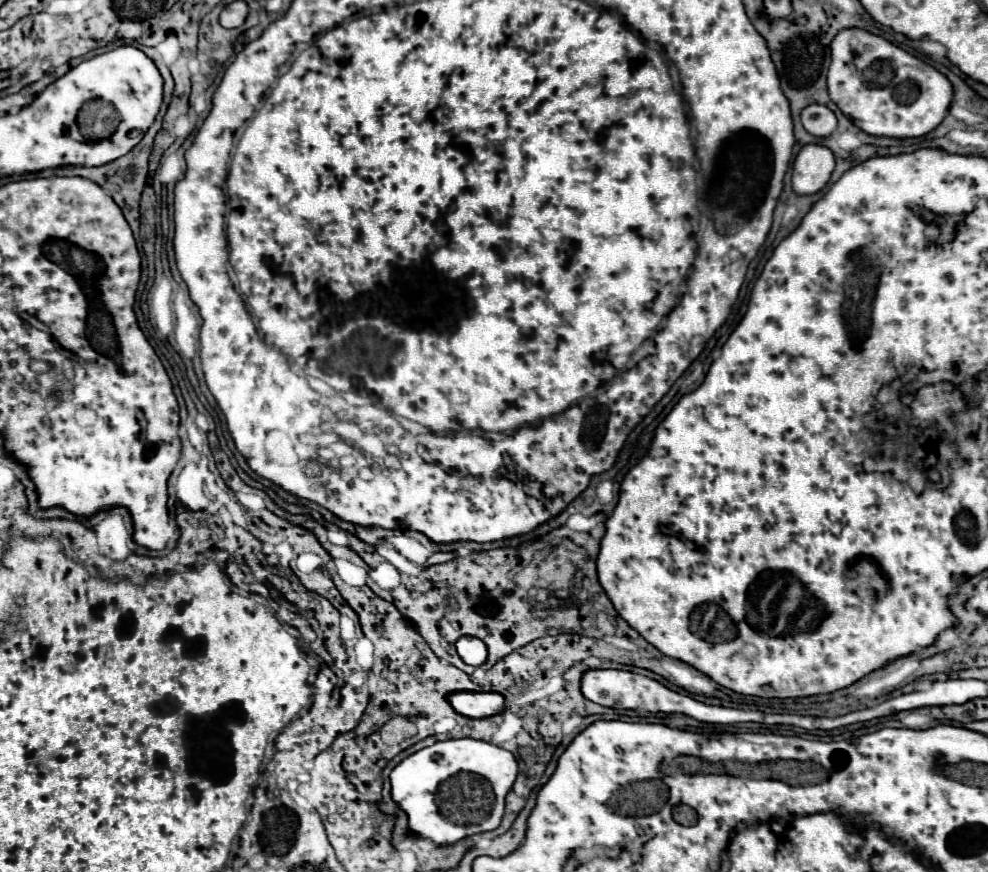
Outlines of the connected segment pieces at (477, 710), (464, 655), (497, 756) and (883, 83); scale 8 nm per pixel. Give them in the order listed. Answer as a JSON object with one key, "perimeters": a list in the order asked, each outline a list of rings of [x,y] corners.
{"perimeters":[[[[457,691],[447,697],[451,707],[465,717],[471,719],[483,719],[497,715],[505,709],[505,699],[499,693],[469,693],[469,691]]],[[[461,637],[457,643],[457,653],[467,665],[483,665],[487,661],[487,647],[477,637]]],[[[449,739],[437,741],[431,747],[425,747],[409,757],[405,757],[399,765],[393,767],[391,779],[391,799],[407,813],[407,829],[421,843],[419,847],[433,855],[439,847],[451,847],[457,841],[497,829],[505,811],[505,797],[517,777],[517,761],[513,753],[477,739]]],[[[859,27],[845,29],[833,39],[827,87],[837,107],[859,129],[869,135],[901,139],[933,131],[943,121],[953,97],[949,79],[935,67]]]]}

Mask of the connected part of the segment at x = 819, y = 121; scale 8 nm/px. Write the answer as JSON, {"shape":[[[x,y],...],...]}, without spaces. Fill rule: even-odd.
{"shape":[[[819,103],[807,105],[801,111],[801,123],[815,137],[827,137],[837,129],[835,113],[829,107],[819,105]]]}

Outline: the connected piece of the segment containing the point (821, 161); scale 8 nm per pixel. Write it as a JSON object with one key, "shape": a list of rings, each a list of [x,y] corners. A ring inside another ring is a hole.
{"shape":[[[805,145],[793,163],[793,191],[799,195],[811,195],[821,191],[835,169],[833,151],[825,145]]]}

